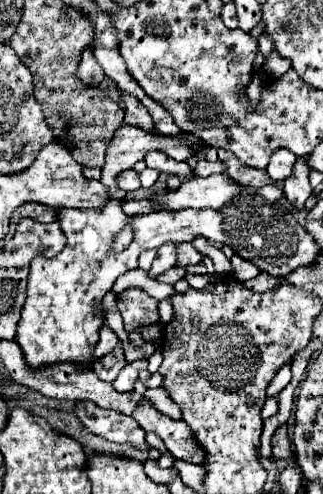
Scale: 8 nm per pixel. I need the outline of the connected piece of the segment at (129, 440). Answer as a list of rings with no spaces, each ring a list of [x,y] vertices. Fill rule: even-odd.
[[[78,402],[74,414],[96,436],[118,444],[132,444],[140,450],[146,448],[142,426],[116,410],[102,410],[98,406],[92,406],[92,402]]]

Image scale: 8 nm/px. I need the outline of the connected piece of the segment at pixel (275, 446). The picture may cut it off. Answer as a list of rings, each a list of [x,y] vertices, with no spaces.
[[[282,424],[276,434],[272,436],[272,456],[280,462],[280,466],[288,466],[292,464],[294,458],[294,450],[292,450],[292,442],[288,438],[288,426]]]

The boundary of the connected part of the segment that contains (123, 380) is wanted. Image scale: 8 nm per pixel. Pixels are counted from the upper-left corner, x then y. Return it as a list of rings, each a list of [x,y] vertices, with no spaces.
[[[134,360],[134,362],[128,362],[126,368],[118,374],[118,378],[114,380],[114,388],[118,392],[128,392],[130,388],[134,388],[134,382],[138,380],[138,372],[144,370],[148,366],[146,360]]]

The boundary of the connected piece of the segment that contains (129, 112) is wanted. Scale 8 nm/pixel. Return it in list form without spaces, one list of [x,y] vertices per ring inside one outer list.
[[[122,92],[122,98],[126,100],[126,118],[124,122],[130,126],[138,126],[142,130],[148,130],[152,134],[156,134],[158,130],[154,128],[152,116],[148,114],[148,110],[144,110],[144,106],[140,106],[140,102],[136,102],[136,98],[132,98],[130,94]]]

